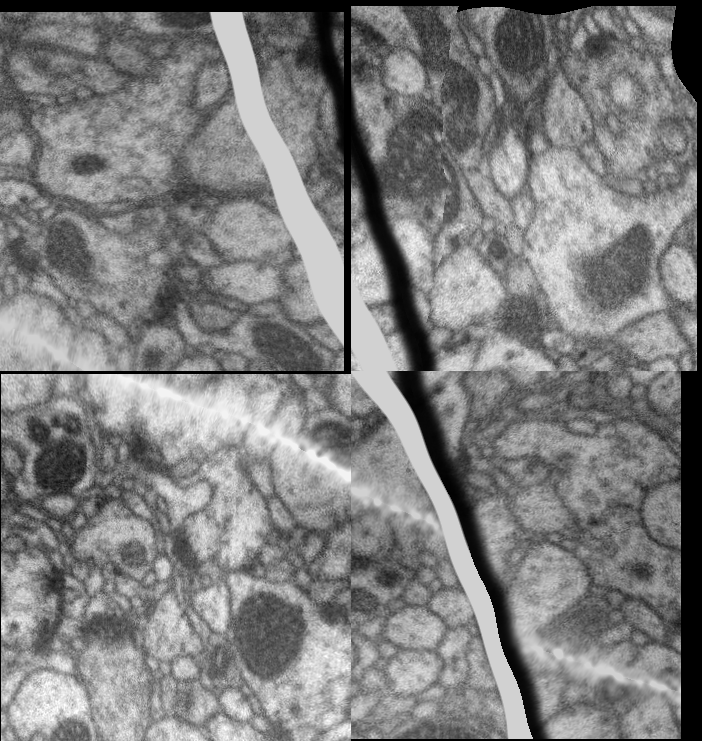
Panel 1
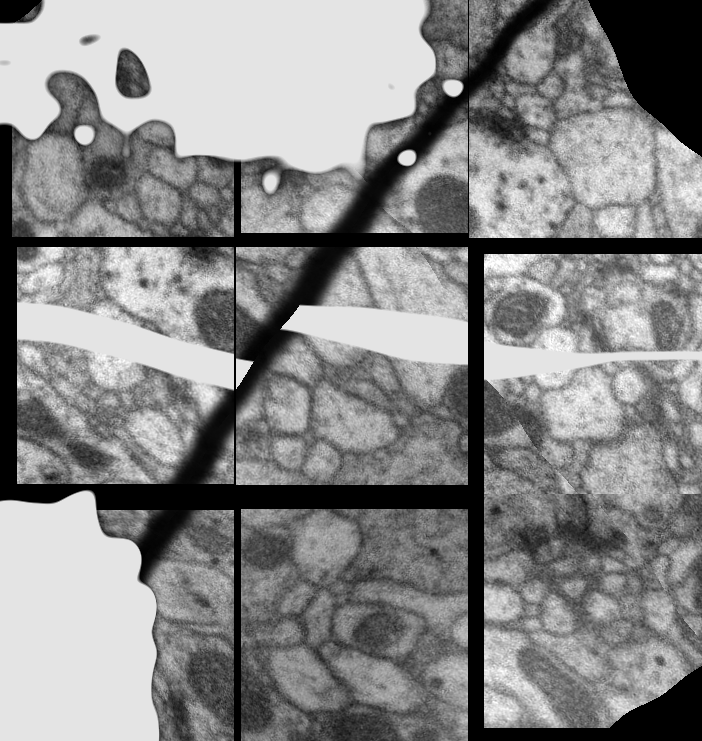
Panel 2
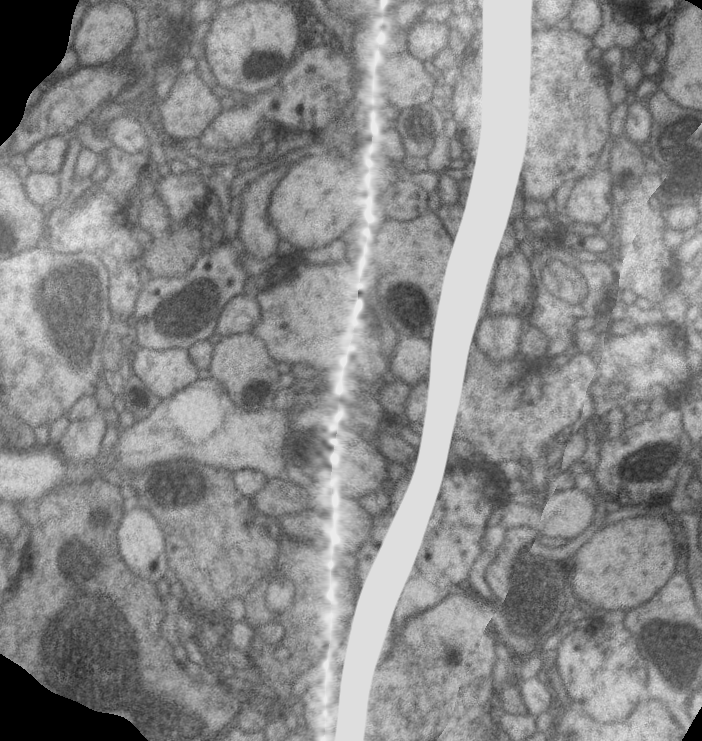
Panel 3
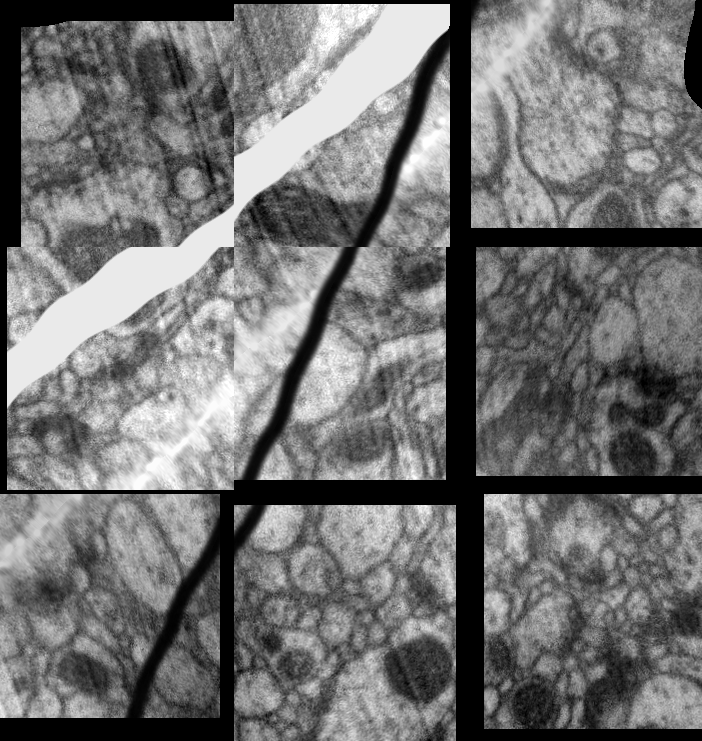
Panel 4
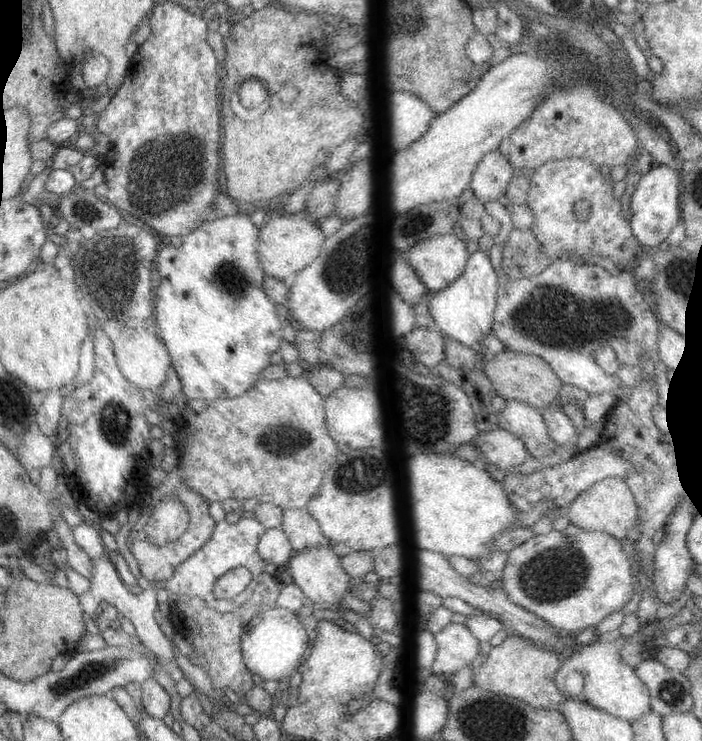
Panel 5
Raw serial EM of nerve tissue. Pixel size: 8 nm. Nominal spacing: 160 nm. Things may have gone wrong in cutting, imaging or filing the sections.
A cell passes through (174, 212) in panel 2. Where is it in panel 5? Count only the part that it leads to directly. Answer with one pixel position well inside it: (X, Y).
(456, 648)

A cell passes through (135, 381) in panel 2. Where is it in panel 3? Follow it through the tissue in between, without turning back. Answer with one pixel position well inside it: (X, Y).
(251, 46)

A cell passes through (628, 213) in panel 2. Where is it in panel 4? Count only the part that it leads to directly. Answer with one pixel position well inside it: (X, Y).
(613, 331)

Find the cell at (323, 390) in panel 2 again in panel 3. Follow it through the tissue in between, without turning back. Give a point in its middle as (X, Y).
(240, 362)

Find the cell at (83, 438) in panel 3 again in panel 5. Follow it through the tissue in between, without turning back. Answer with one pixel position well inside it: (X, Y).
(488, 179)

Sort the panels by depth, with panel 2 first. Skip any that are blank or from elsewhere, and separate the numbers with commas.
2, 1, 4, 3, 5

